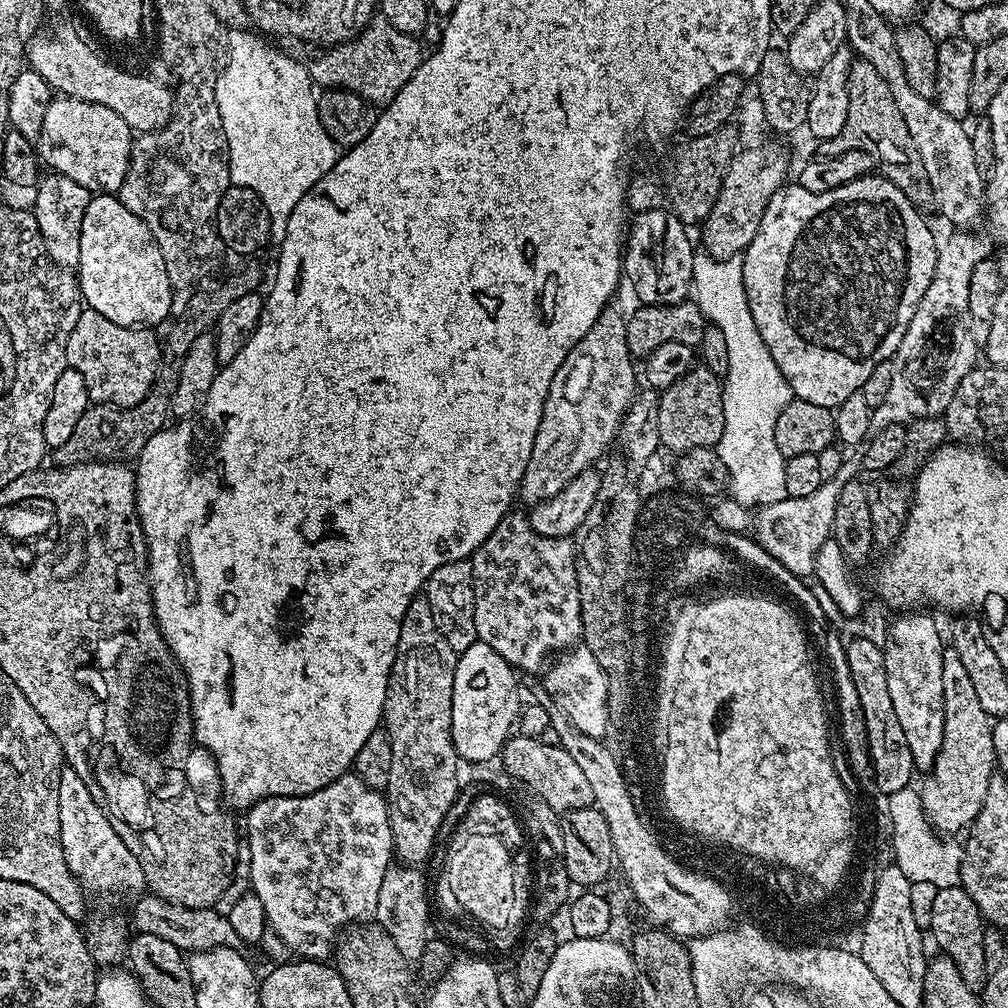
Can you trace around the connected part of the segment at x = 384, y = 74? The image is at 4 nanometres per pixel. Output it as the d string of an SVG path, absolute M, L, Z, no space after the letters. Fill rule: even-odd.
M373 18L360 33L331 45L324 50L328 52L322 53L317 60L307 61L306 67L313 85L321 89L345 88L351 92L359 92L367 104L386 106L418 70L422 59L420 42L415 36L407 36L402 34L402 30L394 30L394 26L390 26L390 22L383 18Z

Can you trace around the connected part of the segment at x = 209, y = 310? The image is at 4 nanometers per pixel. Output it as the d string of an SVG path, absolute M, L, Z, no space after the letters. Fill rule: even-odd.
M249 261L248 265L238 272L230 275L226 281L210 290L200 292L193 291L192 295L181 308L175 313L169 323L166 338L162 340L161 368L157 380L152 384L146 398L134 407L120 408L113 404L93 404L83 412L80 421L74 426L69 441L63 446L51 449L50 460L57 469L72 467L75 464L105 462L132 462L139 457L146 442L163 429L171 413L172 392L176 388L177 374L180 372L182 358L186 351L190 350L195 339L207 335L216 325L223 311L237 298L244 294L259 291L262 282L262 270ZM196 292L196 293L195 293ZM179 312L179 313L178 313Z

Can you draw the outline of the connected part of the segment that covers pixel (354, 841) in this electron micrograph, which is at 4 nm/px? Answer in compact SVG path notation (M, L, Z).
M355 774L339 776L334 782L330 782L322 790L311 792L308 796L271 796L260 800L247 809L248 816L248 840L246 847L250 850L250 888L255 892L258 902L262 902L262 910L268 919L267 927L276 931L276 936L292 952L297 952L297 957L306 960L327 961L333 955L334 945L345 926L353 922L360 922L364 916L375 909L378 902L378 890L381 889L382 878L386 870L393 863L394 849L392 847L392 827L388 817L388 802L383 791L376 791L366 784L362 778Z

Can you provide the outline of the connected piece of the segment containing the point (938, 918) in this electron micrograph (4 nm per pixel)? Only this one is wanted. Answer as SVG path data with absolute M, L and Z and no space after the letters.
M963 886L936 890L934 898L934 914L930 914L930 935L936 939L939 951L949 956L958 966L958 974L962 974L962 982L970 986L970 990L979 993L986 982L986 950L984 949L984 934L986 921L978 906Z

